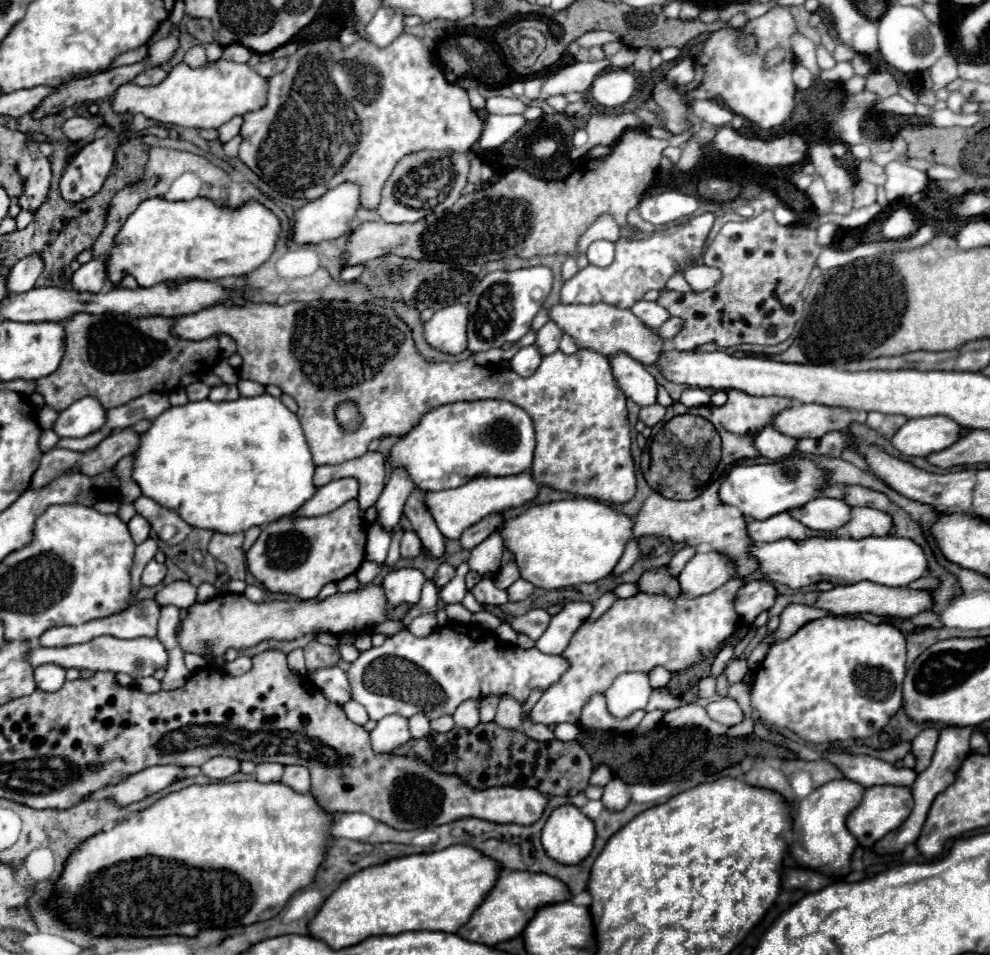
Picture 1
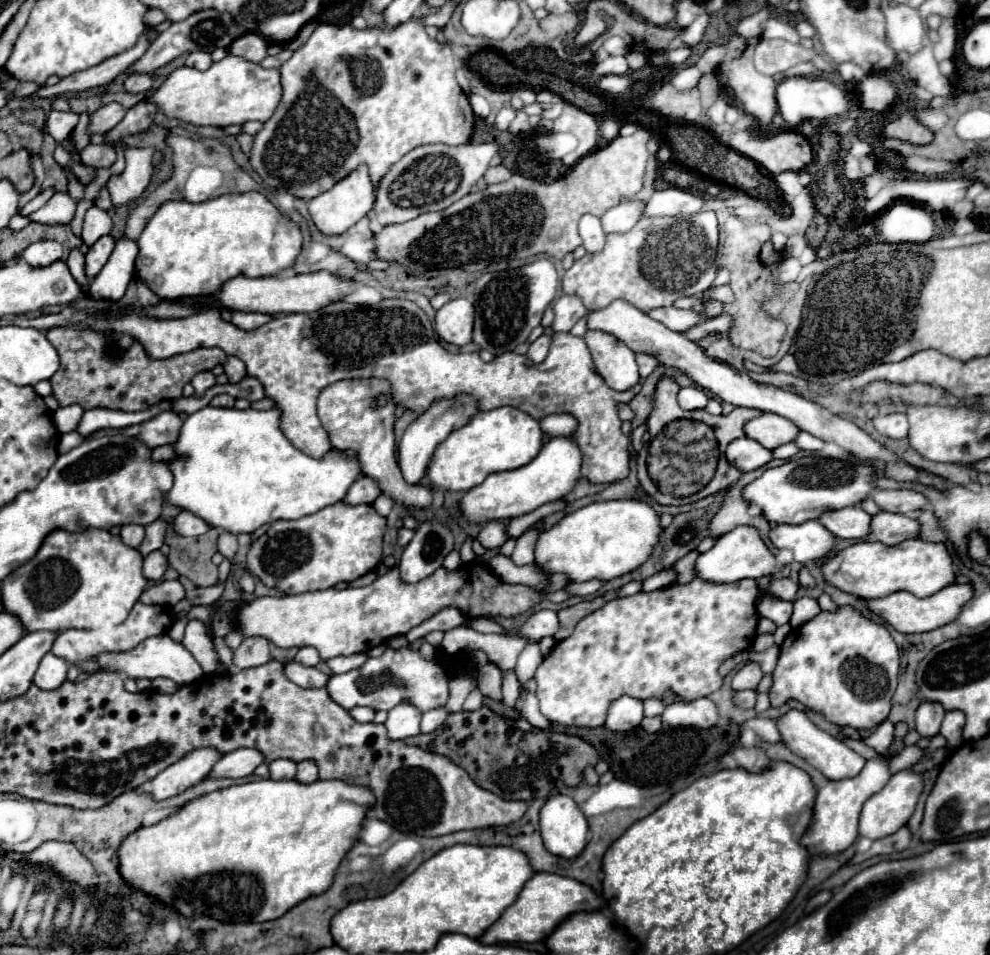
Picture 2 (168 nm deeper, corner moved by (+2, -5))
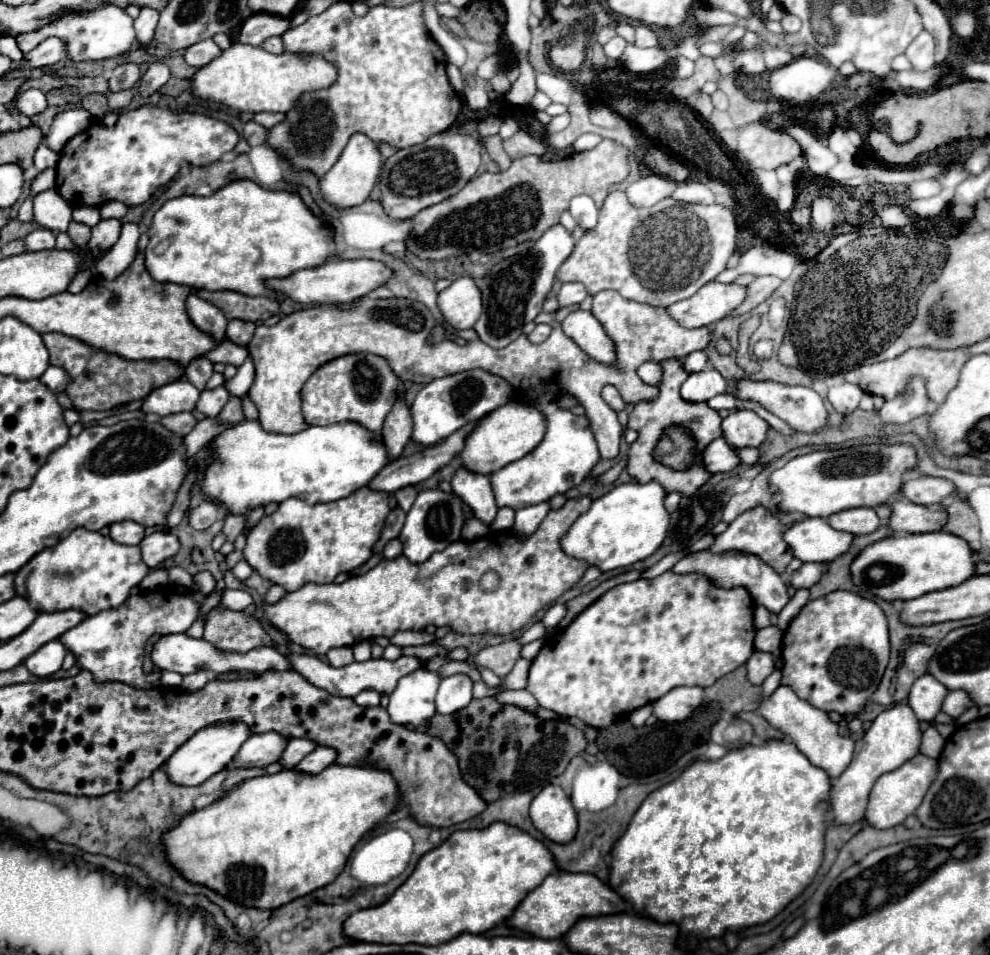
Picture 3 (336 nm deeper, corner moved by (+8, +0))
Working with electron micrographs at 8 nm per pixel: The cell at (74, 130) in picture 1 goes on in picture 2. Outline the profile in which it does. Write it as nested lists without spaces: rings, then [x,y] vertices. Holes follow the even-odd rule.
[[[108,103],[100,107],[90,117],[90,133],[108,133],[124,119],[124,115],[126,115],[126,109],[120,103]]]

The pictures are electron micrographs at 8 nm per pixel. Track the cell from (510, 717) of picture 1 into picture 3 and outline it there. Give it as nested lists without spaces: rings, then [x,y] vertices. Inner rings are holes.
[[[508,640],[508,642],[502,642],[498,646],[488,646],[488,648],[482,648],[476,656],[474,656],[474,664],[478,668],[488,668],[492,670],[494,674],[498,676],[506,676],[516,660],[520,658],[520,644],[516,640]]]

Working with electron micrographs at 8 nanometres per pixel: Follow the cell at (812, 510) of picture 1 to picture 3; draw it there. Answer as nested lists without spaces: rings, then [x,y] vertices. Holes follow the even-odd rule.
[[[848,508],[828,516],[828,524],[834,530],[842,530],[848,534],[870,534],[880,526],[880,518],[872,508]]]

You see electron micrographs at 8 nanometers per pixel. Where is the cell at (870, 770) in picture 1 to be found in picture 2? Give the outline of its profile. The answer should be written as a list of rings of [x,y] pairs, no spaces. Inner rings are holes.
[[[790,709],[788,713],[784,713],[782,717],[778,717],[776,721],[778,725],[778,731],[780,731],[780,737],[782,741],[788,745],[788,749],[792,753],[796,753],[798,757],[802,757],[806,763],[810,763],[814,769],[818,769],[826,779],[830,781],[840,781],[840,779],[848,779],[848,777],[856,777],[866,759],[860,757],[858,753],[854,753],[850,747],[846,747],[842,741],[838,741],[836,737],[832,737],[830,733],[822,731],[820,727],[816,727],[810,717],[804,713],[804,711],[798,711],[798,709]]]

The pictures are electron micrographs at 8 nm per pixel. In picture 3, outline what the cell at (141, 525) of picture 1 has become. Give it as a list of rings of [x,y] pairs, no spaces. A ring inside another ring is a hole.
[[[118,522],[110,526],[110,538],[118,544],[140,544],[144,538],[144,526],[136,522]]]

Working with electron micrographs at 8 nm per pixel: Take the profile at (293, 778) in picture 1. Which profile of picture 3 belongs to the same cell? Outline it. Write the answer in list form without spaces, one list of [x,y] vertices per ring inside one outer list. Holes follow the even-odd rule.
[[[316,746],[314,752],[310,752],[304,760],[300,760],[296,770],[306,772],[306,774],[318,774],[330,764],[334,764],[334,748],[318,748]]]

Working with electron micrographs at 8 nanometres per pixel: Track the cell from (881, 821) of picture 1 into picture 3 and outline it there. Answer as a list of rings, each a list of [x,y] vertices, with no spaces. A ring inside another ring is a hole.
[[[916,754],[912,760],[904,762],[898,770],[882,774],[870,792],[864,820],[862,820],[864,826],[886,830],[886,828],[894,828],[894,826],[902,824],[922,804],[934,776],[936,776],[936,770],[938,770],[938,760],[928,758],[924,754]]]

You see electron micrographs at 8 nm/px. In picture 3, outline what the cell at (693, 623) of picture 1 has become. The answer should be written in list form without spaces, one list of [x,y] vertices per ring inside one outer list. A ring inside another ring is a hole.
[[[664,572],[652,580],[640,578],[608,590],[582,610],[568,628],[546,638],[540,654],[532,660],[526,690],[546,710],[580,718],[594,728],[606,728],[672,688],[712,686],[752,656],[754,634],[754,604],[744,588],[726,590],[706,574]]]

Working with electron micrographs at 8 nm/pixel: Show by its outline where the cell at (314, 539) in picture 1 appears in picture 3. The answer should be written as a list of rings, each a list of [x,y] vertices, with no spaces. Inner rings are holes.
[[[360,488],[350,496],[334,502],[308,504],[306,500],[290,498],[282,502],[272,516],[264,516],[252,528],[244,548],[244,558],[262,578],[282,586],[286,592],[294,592],[308,582],[330,584],[340,572],[352,572],[368,562],[388,514],[390,514],[390,496],[386,492],[370,492],[368,488]]]

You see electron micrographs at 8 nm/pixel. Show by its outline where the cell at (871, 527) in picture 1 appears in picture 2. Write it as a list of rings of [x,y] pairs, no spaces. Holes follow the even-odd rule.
[[[882,511],[872,517],[872,531],[870,531],[872,541],[880,541],[884,545],[896,545],[918,535],[920,535],[920,523],[914,517],[888,511]]]

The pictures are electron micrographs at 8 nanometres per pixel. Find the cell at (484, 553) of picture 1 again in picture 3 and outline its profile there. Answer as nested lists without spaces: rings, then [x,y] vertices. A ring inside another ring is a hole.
[[[458,468],[452,478],[454,492],[472,508],[474,518],[490,526],[498,514],[498,506],[494,502],[490,476],[484,474],[472,474],[464,468]]]

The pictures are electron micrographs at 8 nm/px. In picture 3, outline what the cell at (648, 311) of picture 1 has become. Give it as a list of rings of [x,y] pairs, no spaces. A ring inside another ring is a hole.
[[[708,282],[694,296],[666,308],[682,328],[702,328],[722,320],[746,296],[744,286]]]

